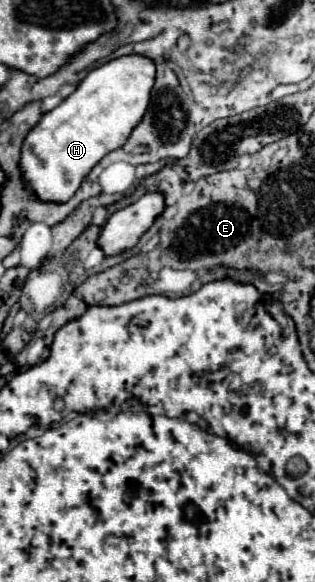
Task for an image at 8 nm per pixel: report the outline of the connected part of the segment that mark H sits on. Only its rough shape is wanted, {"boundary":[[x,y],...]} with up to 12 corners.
{"boundary":[[94,68],[22,144],[40,202],[68,202],[142,120],[156,68]]}

